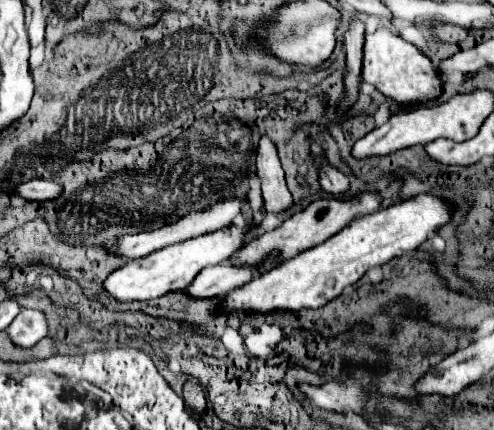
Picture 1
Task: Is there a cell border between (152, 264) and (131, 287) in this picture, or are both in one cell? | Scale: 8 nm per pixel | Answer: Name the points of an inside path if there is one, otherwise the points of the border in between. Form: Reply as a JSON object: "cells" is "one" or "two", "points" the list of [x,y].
{"cells":"one","points":[[146,276]]}

